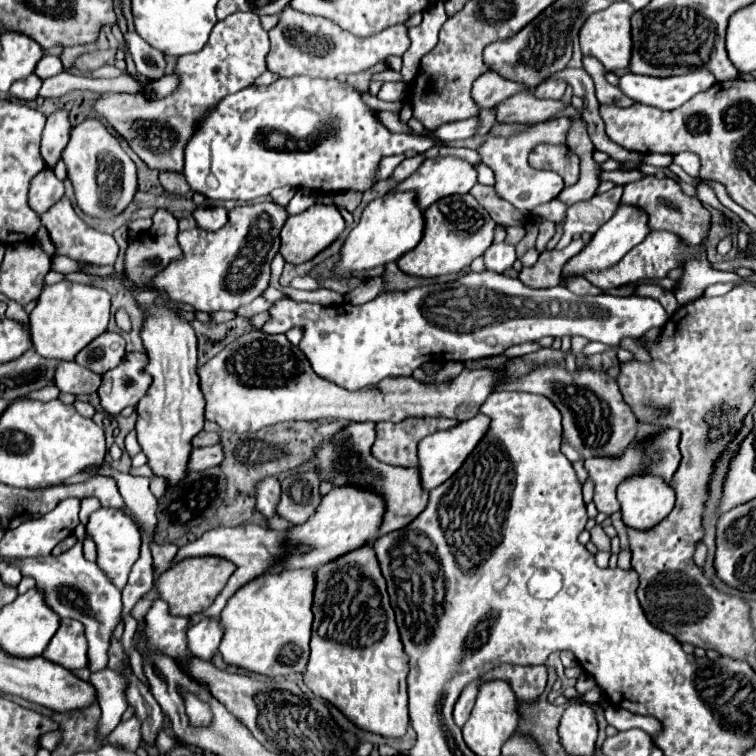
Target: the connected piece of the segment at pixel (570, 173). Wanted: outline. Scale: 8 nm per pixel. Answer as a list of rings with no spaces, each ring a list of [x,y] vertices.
[[[538,146],[530,154],[530,166],[542,170],[554,170],[564,178],[564,184],[572,184],[580,170],[578,156],[566,146]]]

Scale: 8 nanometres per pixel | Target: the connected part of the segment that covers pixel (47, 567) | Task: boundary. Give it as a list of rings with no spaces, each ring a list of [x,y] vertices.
[[[78,540],[70,550],[62,552],[60,556],[40,556],[40,558],[6,558],[6,564],[18,566],[22,576],[30,576],[36,580],[36,588],[44,596],[46,604],[60,616],[60,618],[76,618],[86,626],[90,652],[88,652],[88,668],[90,672],[100,670],[108,662],[108,646],[110,636],[120,620],[122,614],[122,594],[118,588],[100,572],[94,562],[88,562],[82,552],[82,542]]]

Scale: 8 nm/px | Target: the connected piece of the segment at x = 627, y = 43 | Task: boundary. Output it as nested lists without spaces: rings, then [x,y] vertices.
[[[616,2],[616,4],[610,4],[606,10],[592,14],[580,30],[582,54],[600,60],[608,72],[628,68],[630,48],[632,48],[632,38],[630,38],[630,16],[632,14],[634,14],[634,10],[628,2]]]

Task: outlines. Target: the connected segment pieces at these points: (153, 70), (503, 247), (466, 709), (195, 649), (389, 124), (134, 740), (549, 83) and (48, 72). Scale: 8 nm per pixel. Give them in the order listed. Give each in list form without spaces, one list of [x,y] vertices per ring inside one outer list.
[[[126,32],[124,38],[126,38],[126,44],[128,44],[130,52],[132,52],[136,70],[140,74],[144,74],[146,78],[152,78],[152,80],[162,78],[164,68],[166,68],[164,54],[158,52],[156,48],[152,48],[150,44],[146,44],[136,32]]]
[[[504,242],[502,244],[492,244],[484,252],[484,262],[486,262],[486,270],[496,272],[496,274],[504,274],[516,262],[514,246],[508,246]]]
[[[482,680],[468,684],[468,688],[464,688],[464,692],[460,694],[460,698],[458,698],[456,706],[454,706],[454,722],[456,722],[456,726],[458,726],[458,728],[462,728],[462,726],[464,726],[464,722],[470,718],[470,712],[472,712],[472,706],[474,706],[474,700],[476,700],[476,694],[478,694],[478,684],[480,684],[480,682],[482,682]]]
[[[202,620],[188,630],[188,650],[200,660],[212,660],[218,652],[222,632],[218,620]]]
[[[376,112],[376,118],[380,120],[380,124],[384,124],[390,132],[412,132],[408,128],[408,124],[402,124],[398,120],[398,114],[396,112]]]
[[[134,716],[126,722],[120,722],[108,736],[110,744],[116,744],[116,746],[126,748],[126,750],[136,750],[140,746],[140,740],[142,740],[140,722]]]
[[[546,80],[534,90],[534,96],[560,100],[564,96],[564,90],[566,90],[566,82],[562,82],[562,80]]]
[[[48,54],[48,56],[44,56],[44,58],[40,60],[40,64],[36,66],[36,72],[34,72],[34,74],[36,74],[38,78],[46,80],[46,78],[52,78],[52,76],[56,76],[56,74],[60,74],[60,72],[64,72],[64,66],[62,66],[60,58]]]

